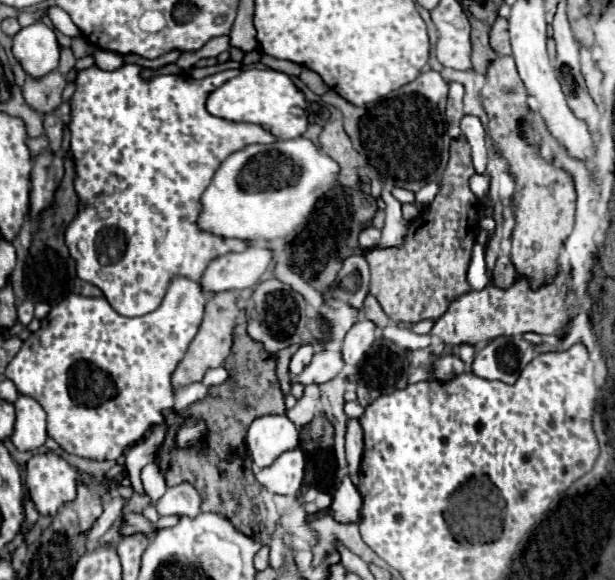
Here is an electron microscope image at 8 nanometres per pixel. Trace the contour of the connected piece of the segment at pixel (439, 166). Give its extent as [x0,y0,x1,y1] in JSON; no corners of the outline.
[322,71,450,191]

